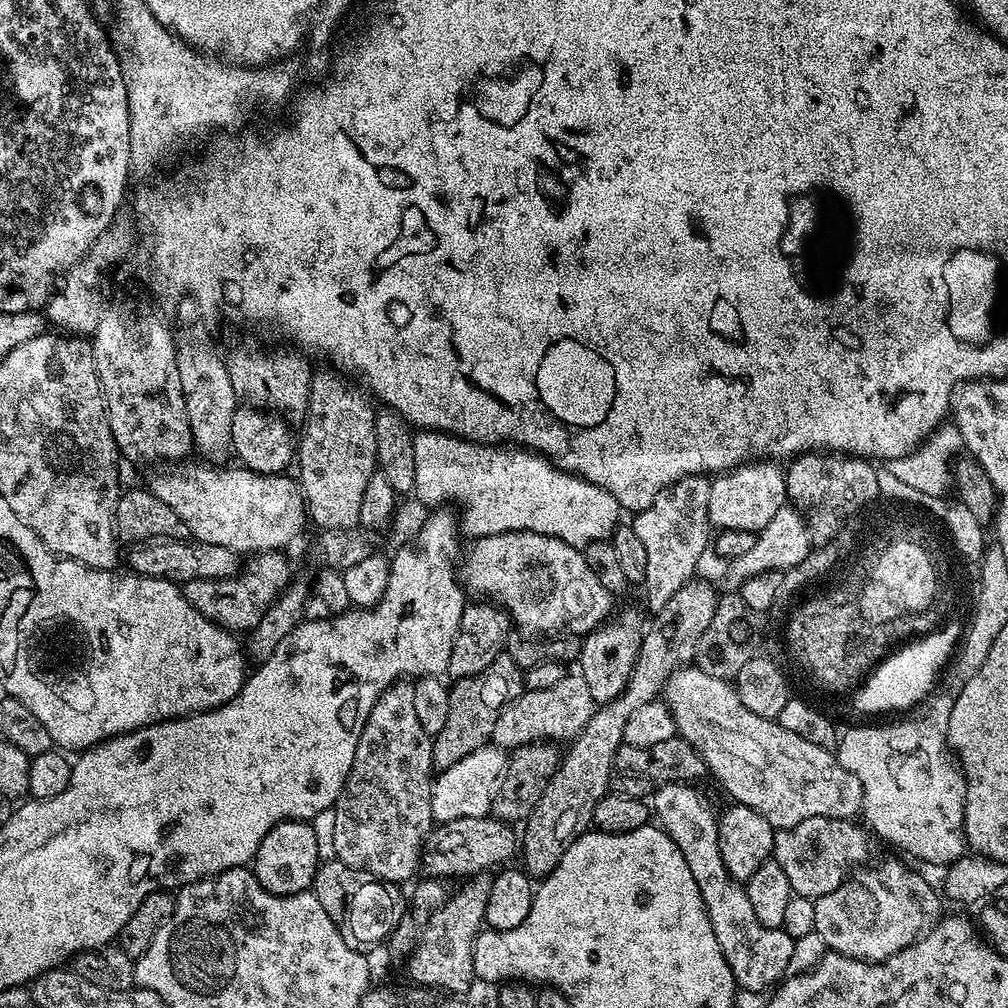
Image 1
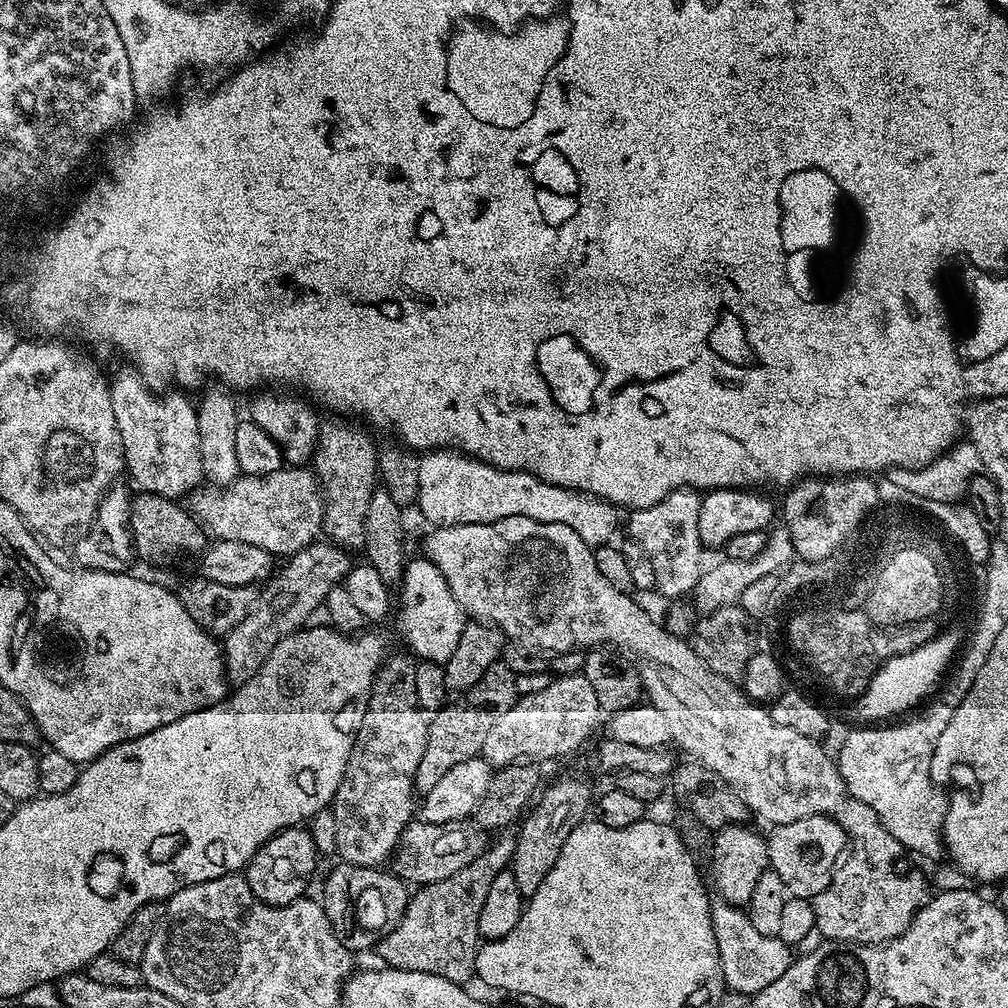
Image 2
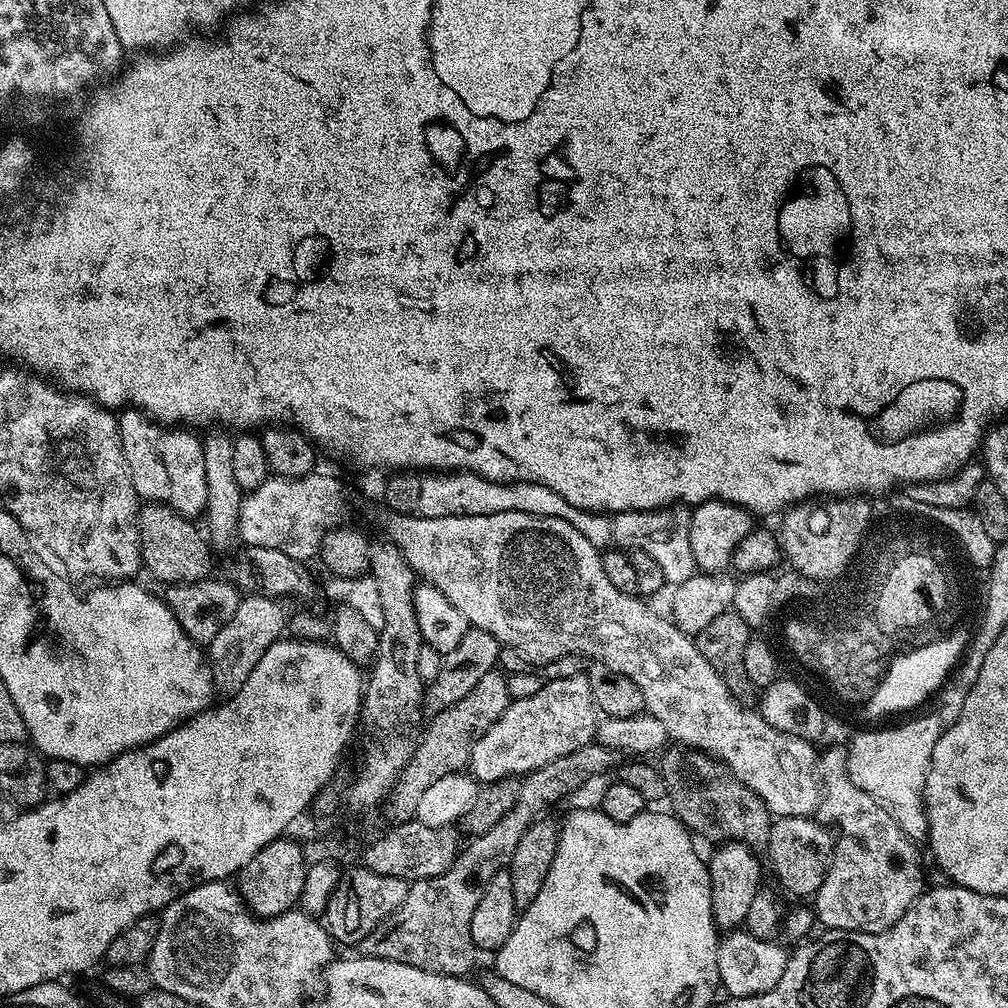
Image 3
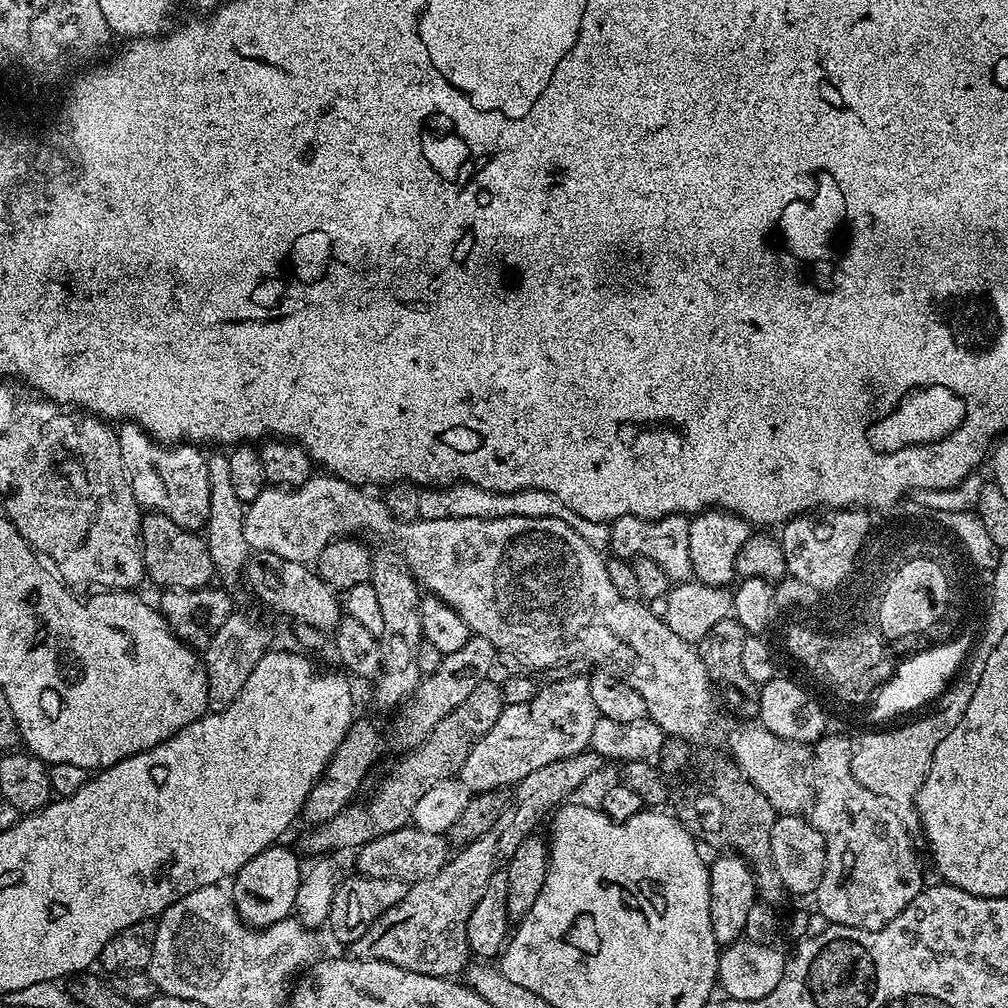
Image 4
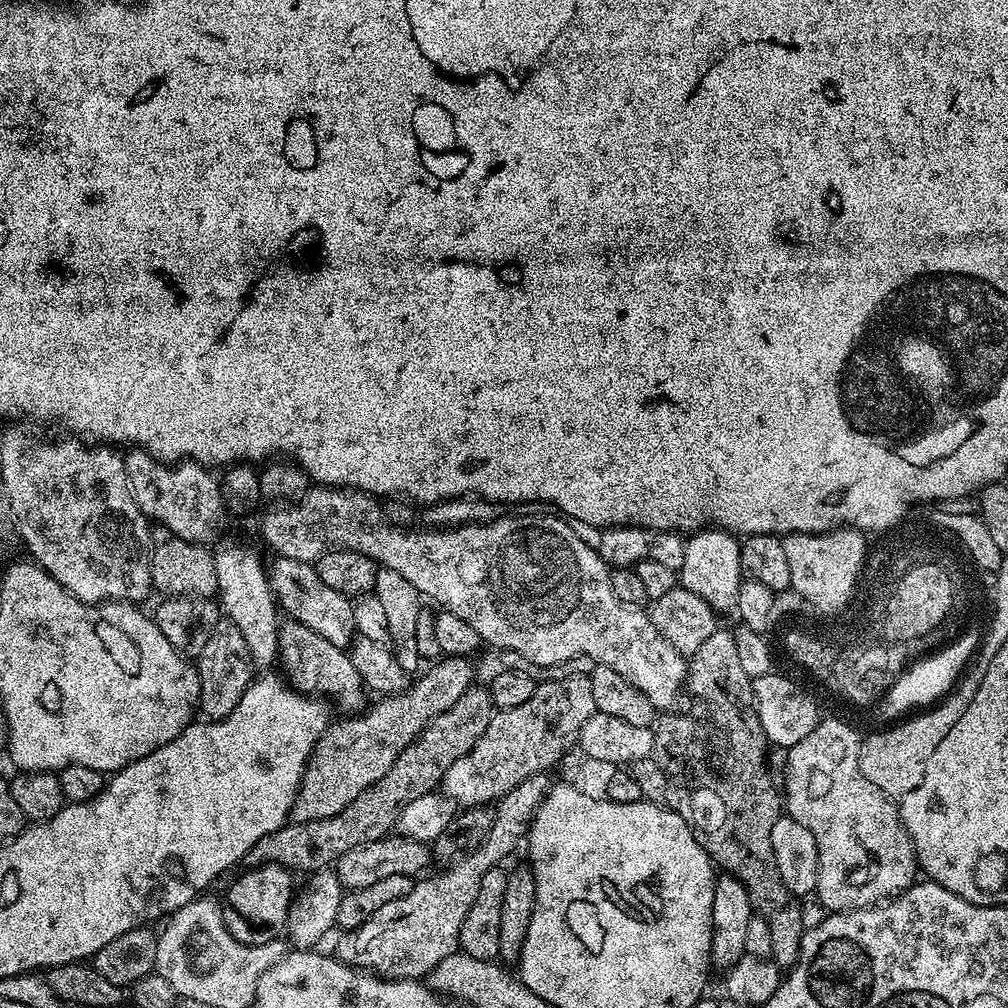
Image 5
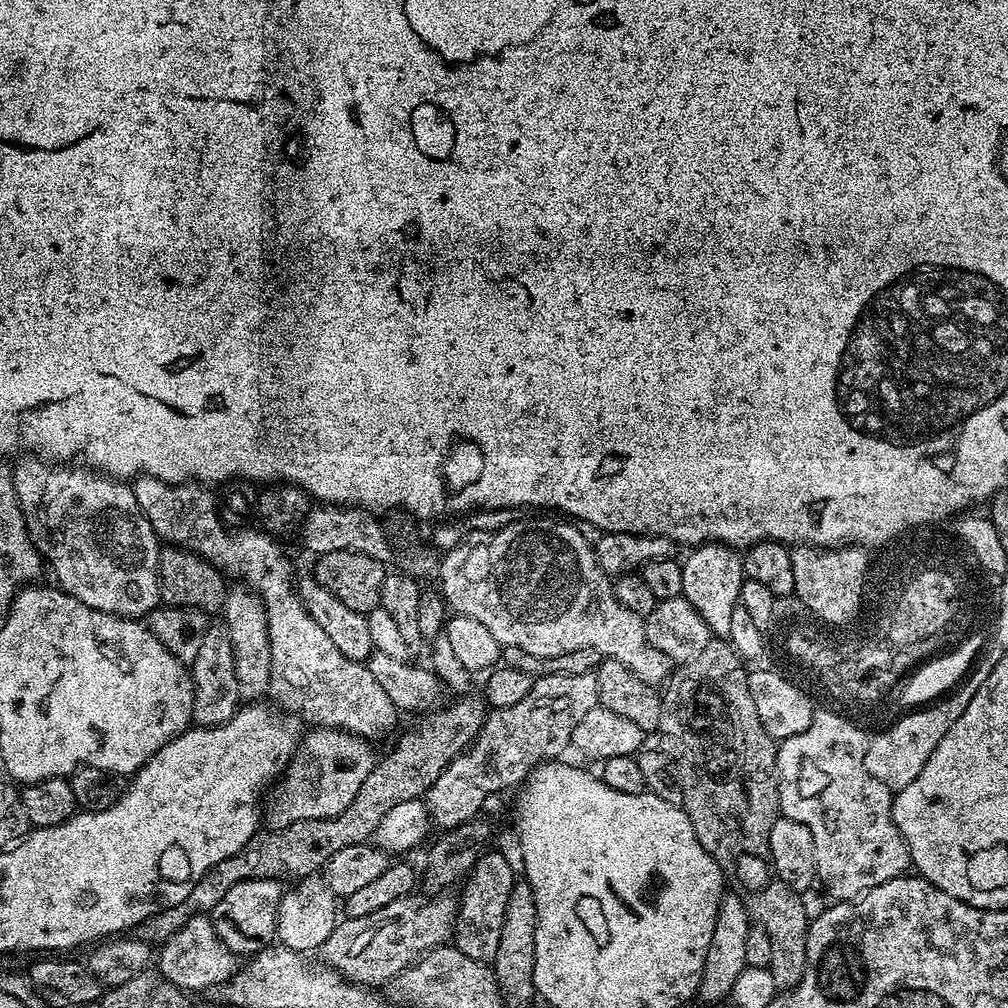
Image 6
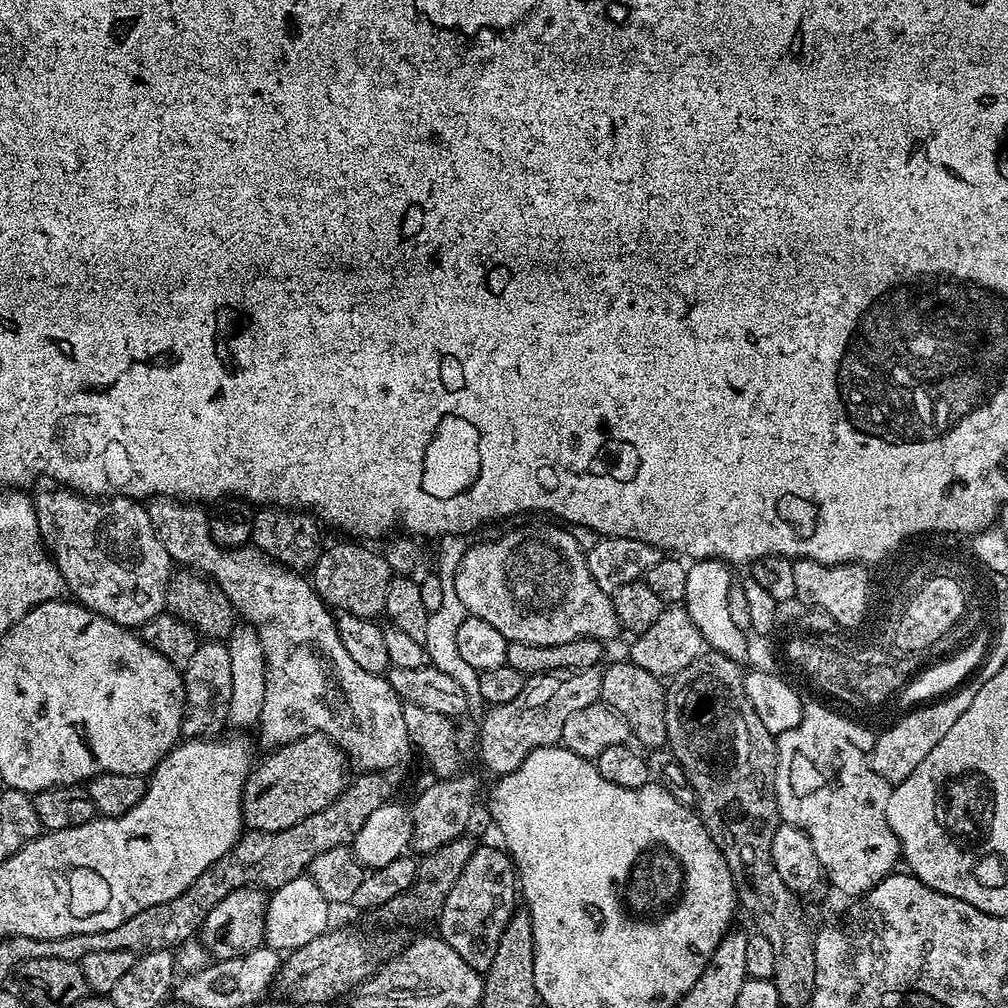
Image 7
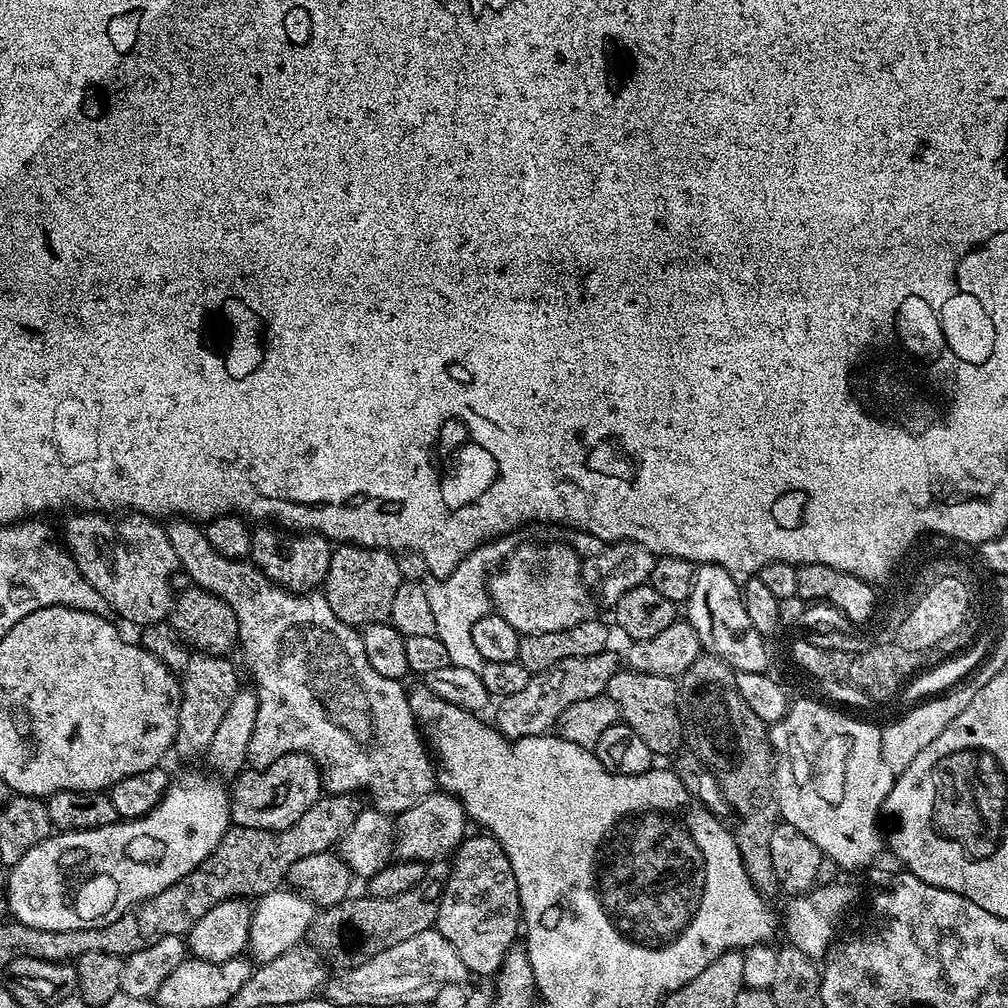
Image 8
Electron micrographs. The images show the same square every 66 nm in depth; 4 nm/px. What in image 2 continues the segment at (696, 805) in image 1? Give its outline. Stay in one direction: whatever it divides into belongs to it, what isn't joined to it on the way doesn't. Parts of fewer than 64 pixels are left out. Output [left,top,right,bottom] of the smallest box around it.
[712,898,794,998]

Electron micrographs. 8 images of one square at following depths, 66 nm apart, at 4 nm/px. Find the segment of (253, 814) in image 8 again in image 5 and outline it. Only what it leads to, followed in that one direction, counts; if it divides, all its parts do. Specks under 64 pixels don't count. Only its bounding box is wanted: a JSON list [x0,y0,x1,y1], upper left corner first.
[291,656,476,824]

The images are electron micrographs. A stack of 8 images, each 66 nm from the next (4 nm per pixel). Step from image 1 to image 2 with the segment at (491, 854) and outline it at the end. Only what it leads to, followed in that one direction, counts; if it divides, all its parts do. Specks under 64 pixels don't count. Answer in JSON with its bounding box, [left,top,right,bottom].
[392,820,490,886]

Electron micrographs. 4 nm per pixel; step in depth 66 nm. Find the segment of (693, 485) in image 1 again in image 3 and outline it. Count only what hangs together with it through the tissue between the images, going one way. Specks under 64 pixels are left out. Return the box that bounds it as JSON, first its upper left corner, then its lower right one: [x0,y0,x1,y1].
[610,503,698,585]

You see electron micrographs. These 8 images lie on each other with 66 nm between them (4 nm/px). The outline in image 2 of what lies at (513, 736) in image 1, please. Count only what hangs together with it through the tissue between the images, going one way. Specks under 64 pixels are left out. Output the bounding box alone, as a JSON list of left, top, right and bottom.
[480,674,600,770]

